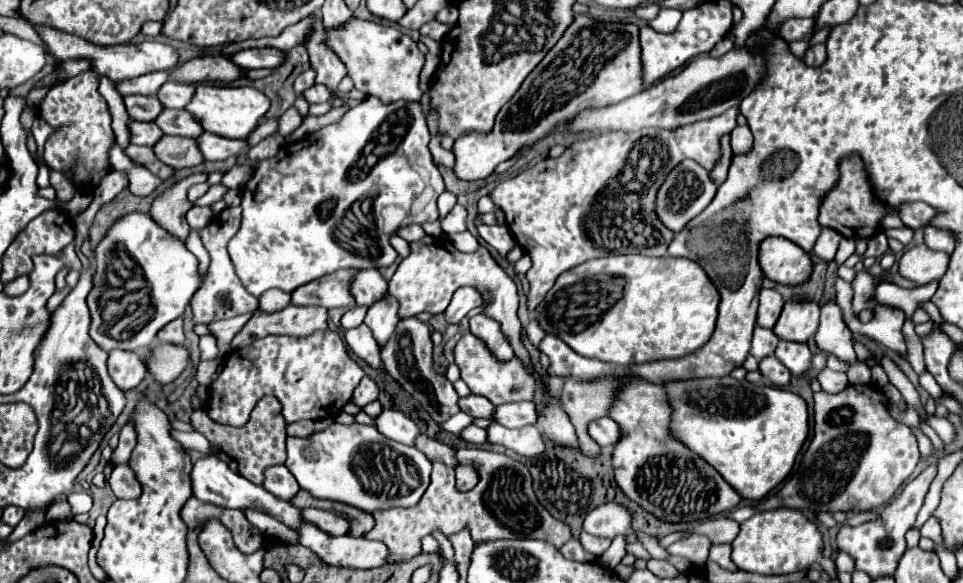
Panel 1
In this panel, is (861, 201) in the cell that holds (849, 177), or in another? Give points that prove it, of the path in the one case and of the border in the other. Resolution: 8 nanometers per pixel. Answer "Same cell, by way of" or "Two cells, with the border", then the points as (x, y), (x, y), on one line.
Same cell, by way of (854, 184)

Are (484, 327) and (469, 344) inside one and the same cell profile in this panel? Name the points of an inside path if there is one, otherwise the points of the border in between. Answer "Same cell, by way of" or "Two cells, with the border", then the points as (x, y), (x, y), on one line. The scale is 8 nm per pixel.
Two cells, with the border (470, 331), (474, 336), (477, 336), (486, 343), (486, 346), (490, 348), (499, 361), (511, 360), (512, 356), (515, 355)

